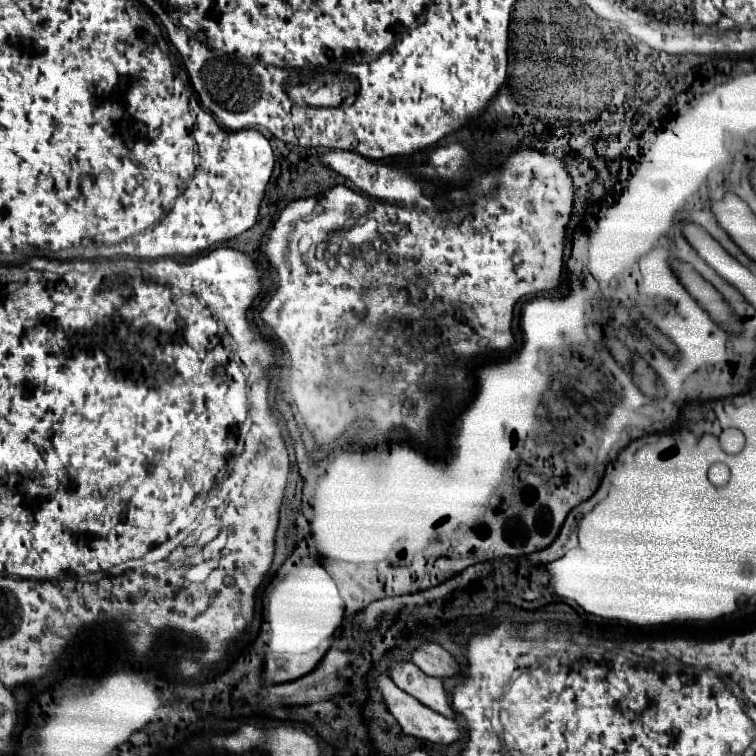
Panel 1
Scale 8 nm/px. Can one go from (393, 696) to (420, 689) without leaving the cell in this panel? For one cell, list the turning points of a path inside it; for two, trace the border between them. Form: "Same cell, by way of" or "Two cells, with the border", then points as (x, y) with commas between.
Two cells, with the border (390, 677), (394, 684), (397, 684), (404, 692), (411, 694), (416, 700), (428, 706), (428, 708), (432, 708), (432, 710), (446, 718), (456, 719)

